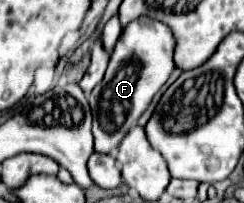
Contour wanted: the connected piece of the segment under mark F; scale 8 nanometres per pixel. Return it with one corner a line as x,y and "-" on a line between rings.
143,16
137,18
135,22
129,22
123,28
119,42
111,52
105,78
99,86
91,90
89,96
89,104
93,110
93,138
97,152
101,154
115,152
123,136
137,124
139,116
147,110
153,96
159,92
159,88
167,82
171,72
175,70
173,50
175,50
175,36
171,34
171,28
163,22

